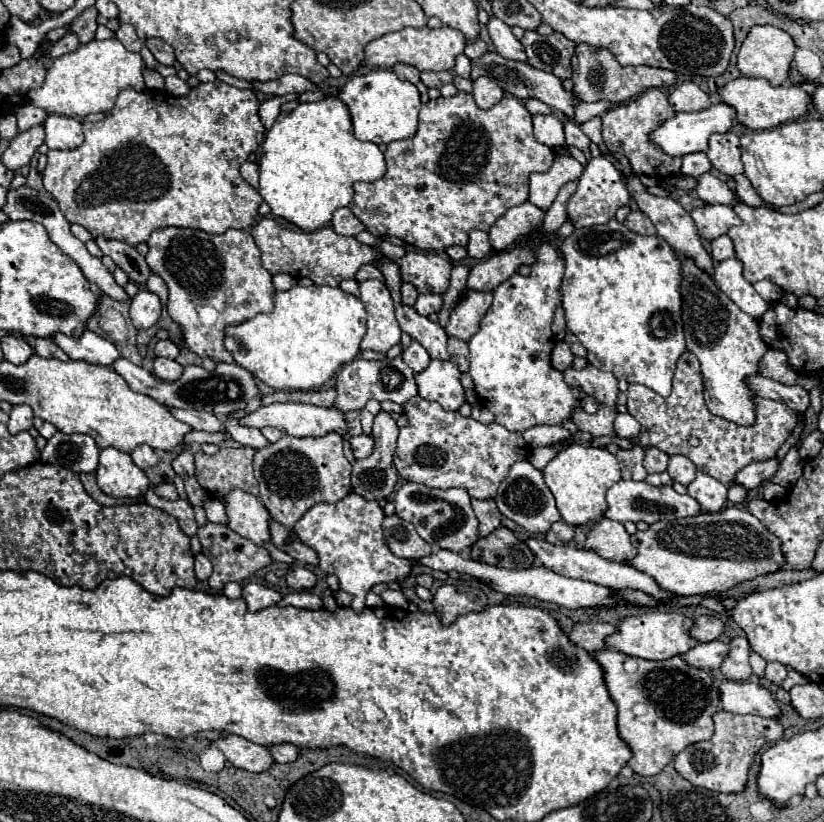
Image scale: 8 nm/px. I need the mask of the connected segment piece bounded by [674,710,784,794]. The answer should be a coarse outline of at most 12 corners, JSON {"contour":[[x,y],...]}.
{"contour":[[724,712],[716,732],[674,758],[682,778],[712,792],[746,788],[778,720]]}

